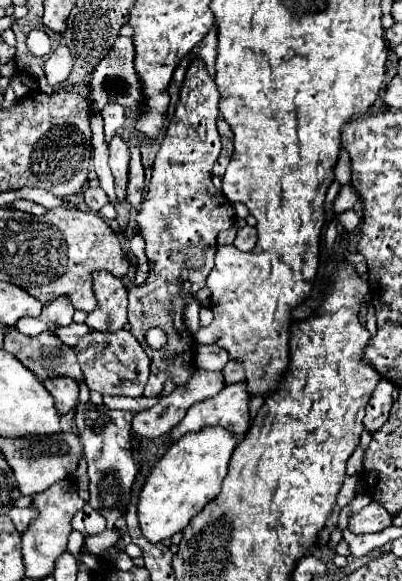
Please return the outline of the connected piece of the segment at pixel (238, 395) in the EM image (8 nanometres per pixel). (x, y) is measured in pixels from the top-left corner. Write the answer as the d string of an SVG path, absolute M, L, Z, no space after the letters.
M245 383L223 387L215 397L195 403L183 421L169 433L167 443L175 443L187 433L197 433L205 427L223 427L237 437L249 429L249 395Z

